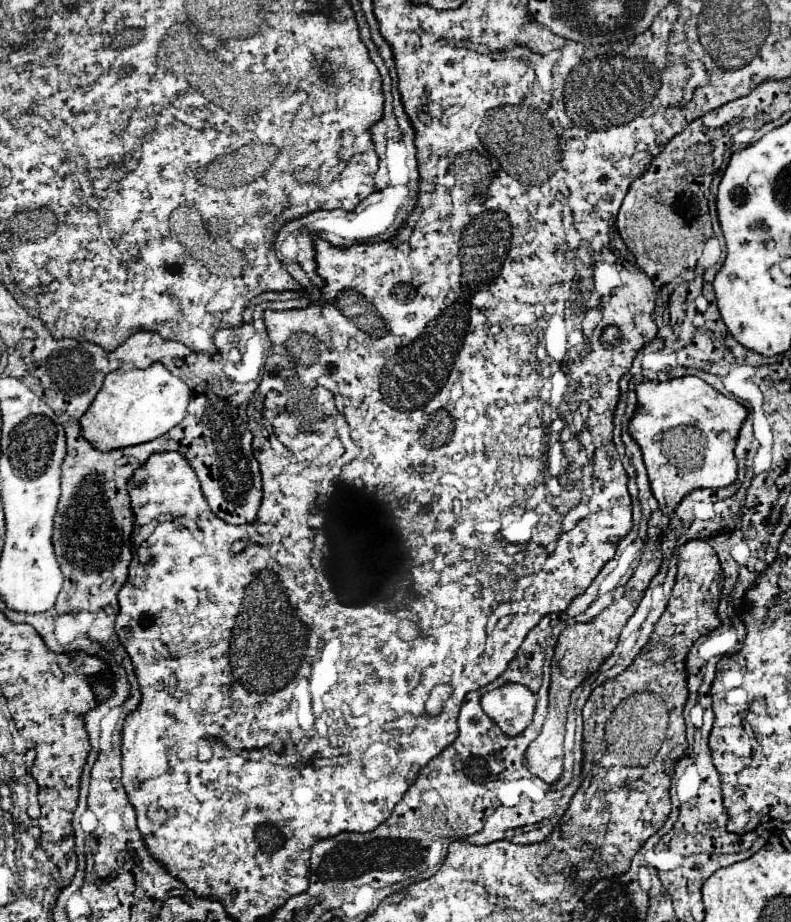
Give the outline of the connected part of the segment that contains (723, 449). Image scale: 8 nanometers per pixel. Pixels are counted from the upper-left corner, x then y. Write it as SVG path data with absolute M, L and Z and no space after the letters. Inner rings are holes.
M677 377L671 381L643 381L635 387L637 409L629 423L629 433L643 451L649 475L683 475L683 497L693 489L727 487L737 477L733 447L747 409L715 391L699 377ZM695 453L703 465L699 469L683 467L683 457Z

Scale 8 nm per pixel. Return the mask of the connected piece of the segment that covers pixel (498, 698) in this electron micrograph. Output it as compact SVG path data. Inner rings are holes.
M505 685L489 691L481 699L483 711L503 729L507 735L519 735L535 711L535 695L523 685Z

